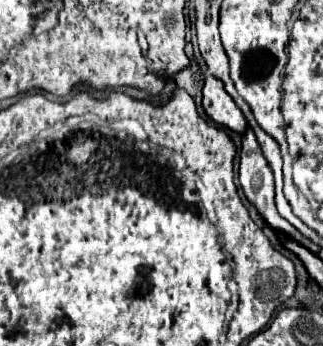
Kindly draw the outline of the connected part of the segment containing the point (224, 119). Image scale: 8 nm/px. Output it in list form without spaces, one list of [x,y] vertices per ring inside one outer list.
[[[215,76],[205,78],[201,104],[203,104],[205,114],[213,122],[217,122],[241,136],[245,134],[247,124],[245,124],[245,118],[241,116],[241,110],[237,108],[237,104],[233,104],[233,98],[225,92],[223,84]]]

